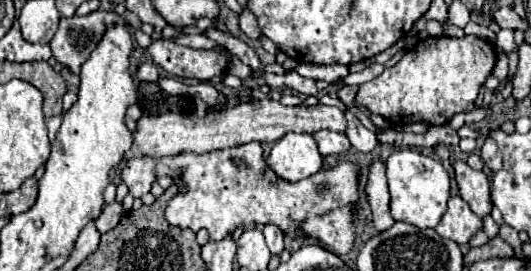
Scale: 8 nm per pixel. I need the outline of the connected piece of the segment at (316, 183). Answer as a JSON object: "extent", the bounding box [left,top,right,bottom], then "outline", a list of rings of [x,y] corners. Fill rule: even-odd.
{"extent":[155,142,359,254],"outline":[[[249,142],[207,154],[179,154],[157,158],[155,175],[157,178],[181,176],[189,186],[187,192],[177,194],[168,202],[165,220],[177,228],[191,228],[193,232],[197,232],[199,228],[207,228],[211,242],[219,242],[227,236],[227,232],[233,232],[237,226],[249,224],[255,224],[257,228],[275,224],[285,234],[293,234],[295,230],[303,232],[303,222],[307,220],[307,216],[319,216],[321,228],[313,226],[313,230],[309,230],[309,236],[319,238],[323,246],[327,246],[335,254],[347,254],[353,246],[353,208],[357,204],[359,178],[357,164],[341,162],[339,166],[321,170],[305,180],[285,182],[277,178],[275,172],[265,164],[261,144]]]}

